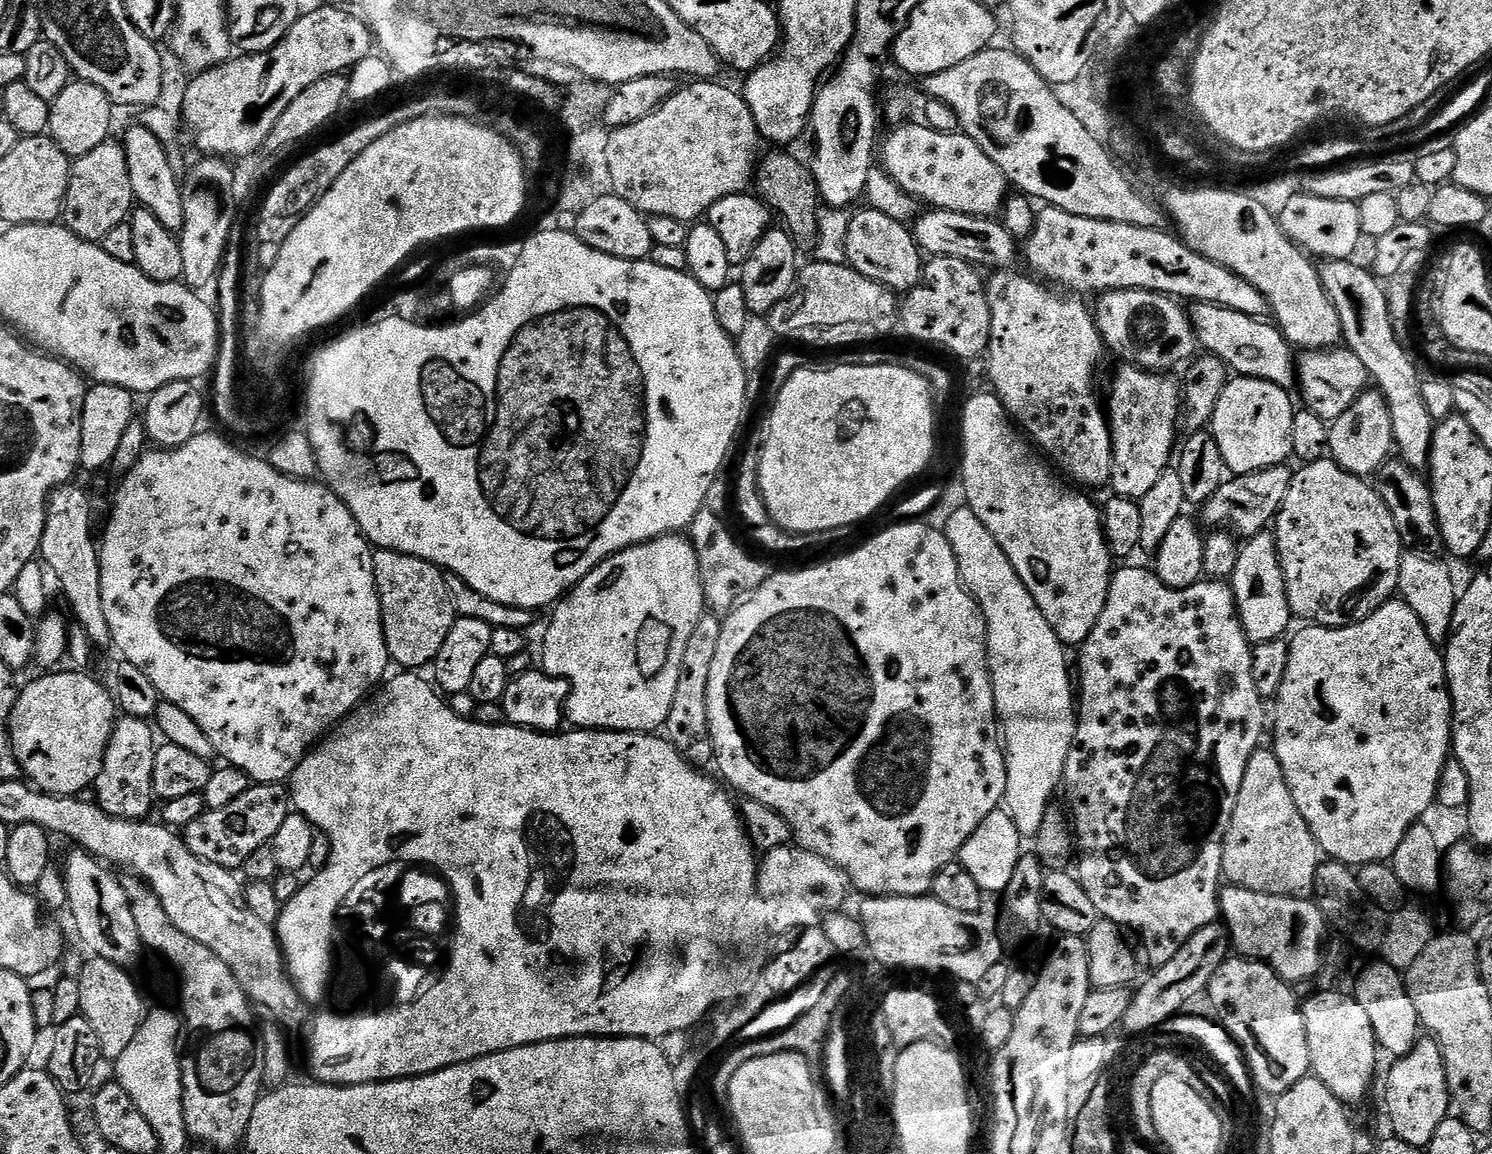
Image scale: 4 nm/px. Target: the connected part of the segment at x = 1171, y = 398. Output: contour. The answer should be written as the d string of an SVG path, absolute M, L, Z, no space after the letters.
M1120 366L1112 380L1112 389L1106 400L1108 429L1112 431L1112 478L1110 488L1117 496L1141 498L1148 490L1153 489L1154 482L1161 478L1164 471L1170 468L1174 460L1176 444L1176 424L1182 420L1182 388L1172 381L1173 377L1159 372L1146 372L1143 368Z

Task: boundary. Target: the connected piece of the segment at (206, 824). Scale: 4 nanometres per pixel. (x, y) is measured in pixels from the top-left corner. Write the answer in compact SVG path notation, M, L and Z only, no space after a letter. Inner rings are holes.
M253 783L252 787L242 794L242 798L234 798L230 806L225 808L208 808L201 816L194 818L182 829L182 837L186 846L198 854L206 862L214 862L218 866L229 870L243 869L244 863L250 854L264 845L271 845L274 834L278 834L278 829L282 827L282 822L286 822L290 811L290 792L284 784L257 784Z

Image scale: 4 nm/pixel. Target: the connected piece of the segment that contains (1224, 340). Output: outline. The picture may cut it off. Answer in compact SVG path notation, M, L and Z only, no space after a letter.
M1198 303L1191 305L1190 319L1199 347L1205 353L1217 356L1236 376L1256 376L1289 390L1297 387L1298 373L1296 360L1292 356L1293 345L1288 343L1275 323L1264 318L1238 314L1226 306Z

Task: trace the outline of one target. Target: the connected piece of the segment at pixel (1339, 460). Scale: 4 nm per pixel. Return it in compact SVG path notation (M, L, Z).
M1379 390L1365 391L1359 400L1342 414L1342 418L1331 421L1328 430L1328 450L1331 459L1339 468L1350 474L1372 478L1382 465L1388 463L1394 452L1394 426L1390 422L1390 406Z

